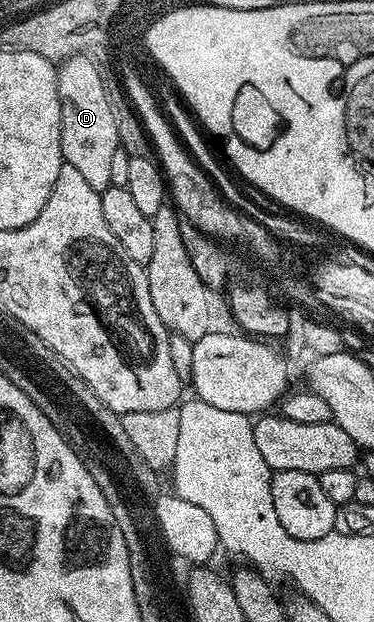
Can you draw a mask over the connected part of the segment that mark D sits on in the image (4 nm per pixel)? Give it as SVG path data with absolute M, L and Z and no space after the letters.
M74 55L60 62L57 90L61 100L61 156L64 164L75 167L97 193L111 185L111 159L121 140L117 134L117 113L109 102L105 81L89 55Z

